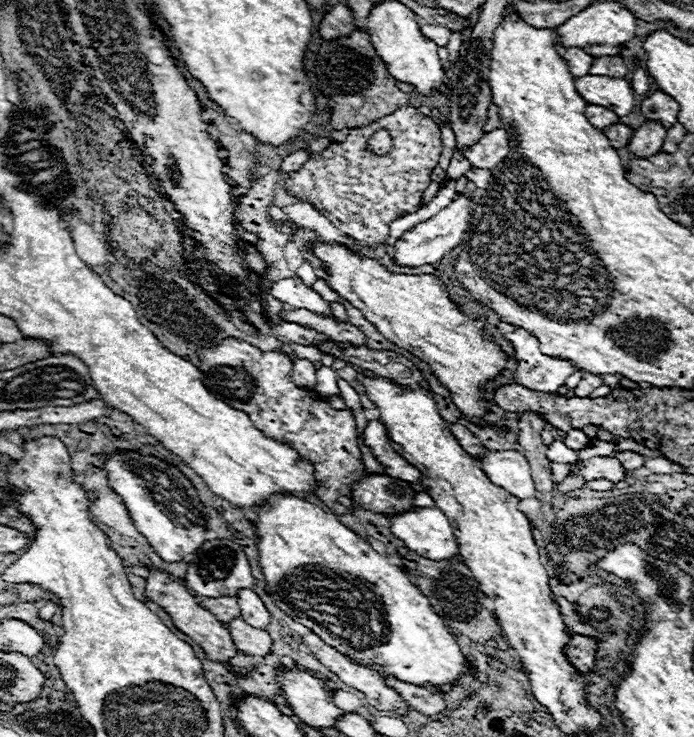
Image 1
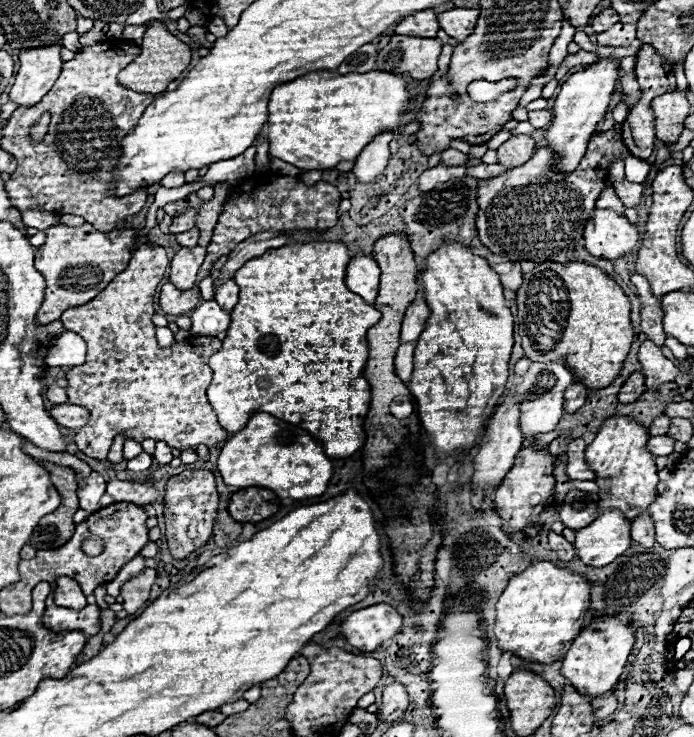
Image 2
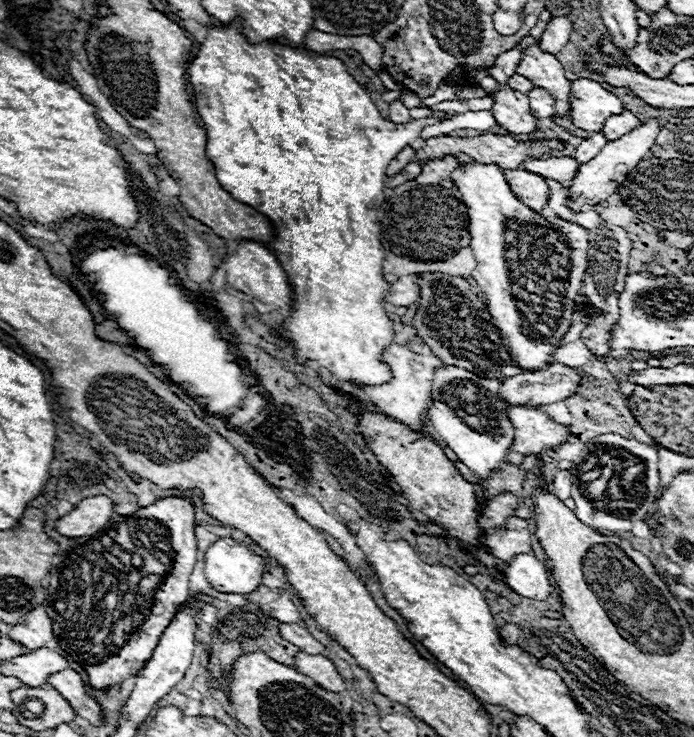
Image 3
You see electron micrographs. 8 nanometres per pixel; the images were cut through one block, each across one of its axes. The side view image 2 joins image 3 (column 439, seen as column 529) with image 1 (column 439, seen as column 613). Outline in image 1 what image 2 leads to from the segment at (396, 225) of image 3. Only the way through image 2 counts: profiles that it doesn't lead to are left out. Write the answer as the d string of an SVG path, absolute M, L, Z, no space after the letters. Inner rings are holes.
M404 104L394 114L386 116L384 120L378 120L364 128L350 130L348 138L342 144L330 144L324 152L312 154L312 158L298 172L288 174L286 188L292 196L298 196L298 198L314 204L320 210L320 214L326 216L346 236L350 236L366 246L378 246L388 240L390 222L394 222L396 218L402 218L406 214L412 214L422 206L422 194L430 184L432 170L440 162L440 154L442 154L440 128L428 116L424 116L418 108ZM380 128L386 128L388 134L392 136L392 150L386 156L376 156L374 152L366 150L366 142Z

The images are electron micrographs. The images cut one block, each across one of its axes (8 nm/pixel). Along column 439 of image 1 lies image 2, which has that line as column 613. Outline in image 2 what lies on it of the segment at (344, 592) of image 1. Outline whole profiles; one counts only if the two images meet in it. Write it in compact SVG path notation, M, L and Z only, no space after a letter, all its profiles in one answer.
M604 616L594 618L582 632L574 638L570 650L564 656L562 674L576 686L580 692L596 698L610 692L616 684L620 674L624 672L626 660L634 648L634 628L630 622L622 622L618 616Z

